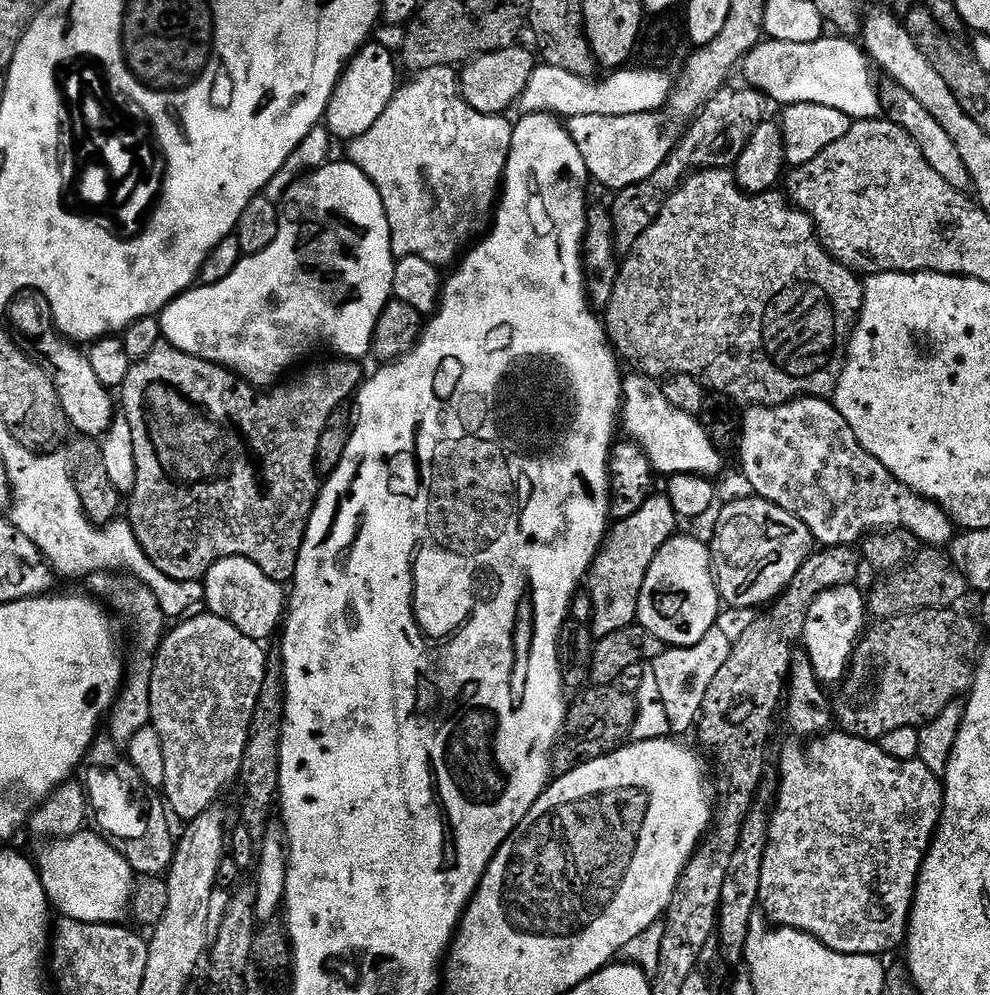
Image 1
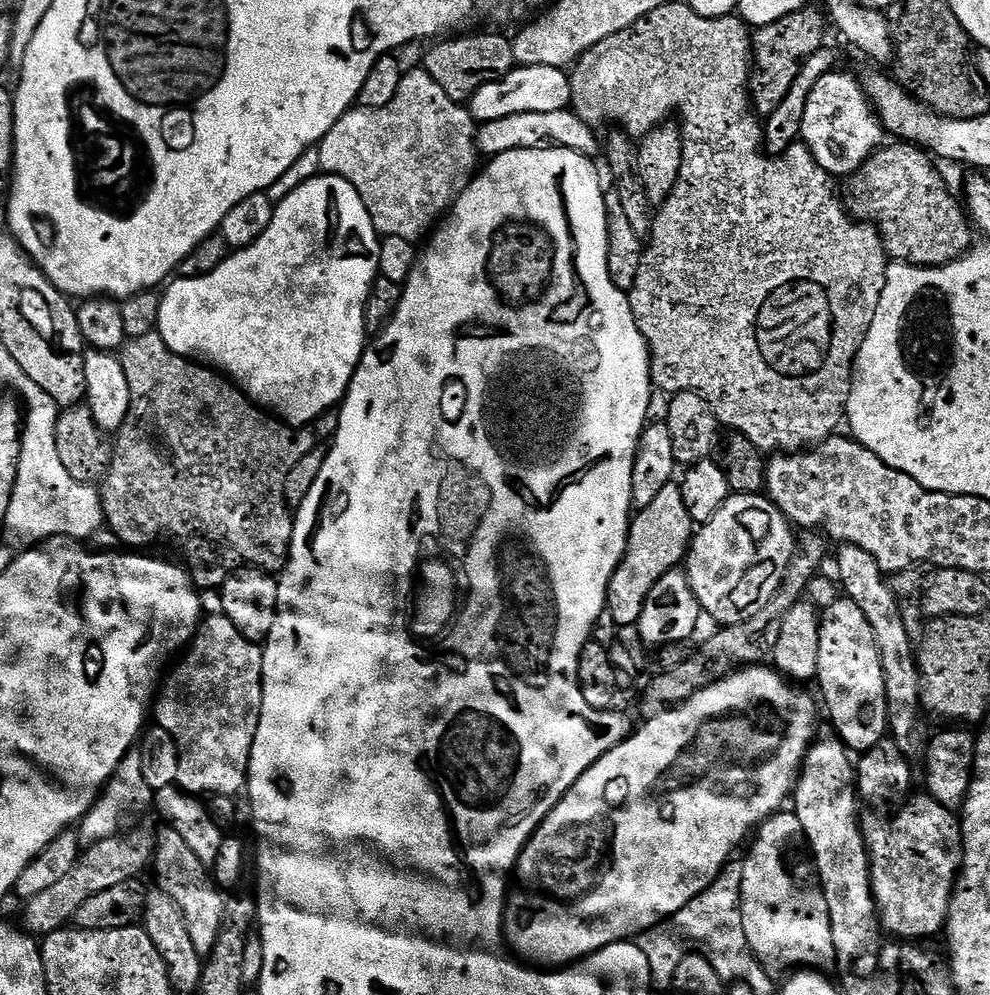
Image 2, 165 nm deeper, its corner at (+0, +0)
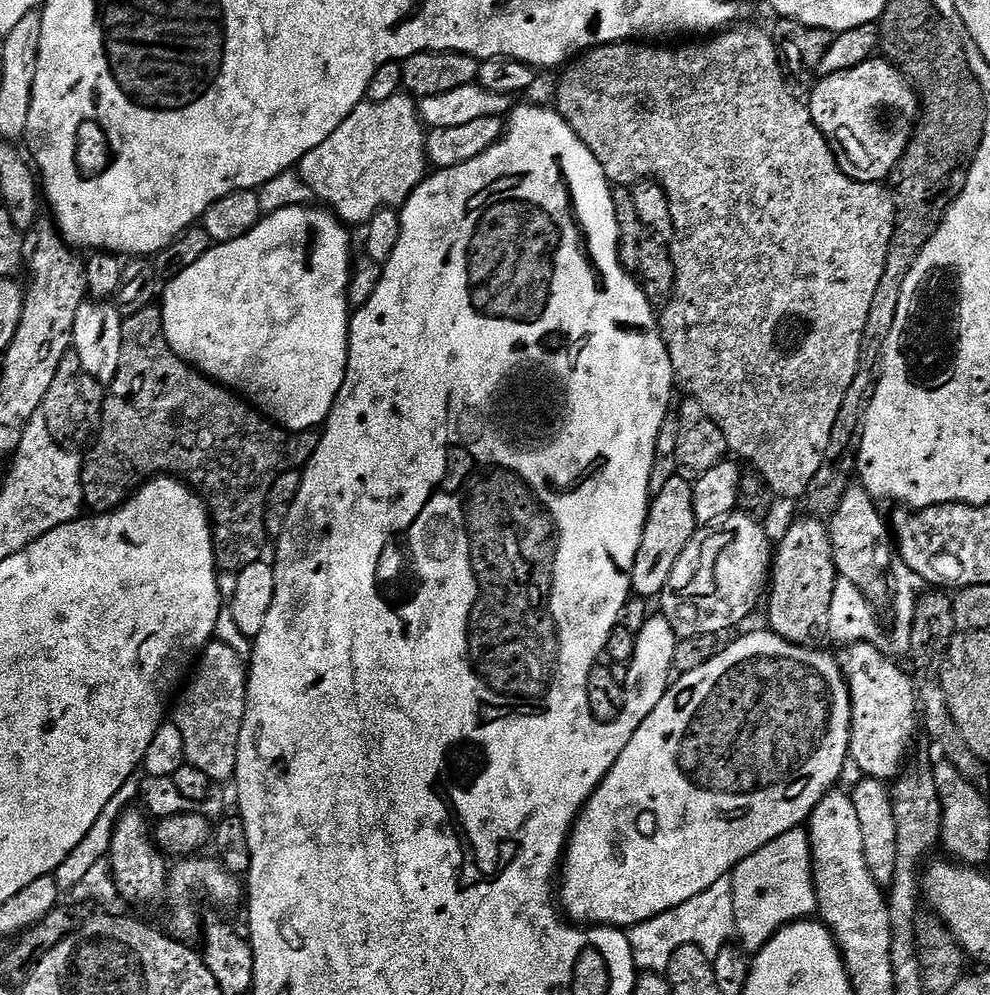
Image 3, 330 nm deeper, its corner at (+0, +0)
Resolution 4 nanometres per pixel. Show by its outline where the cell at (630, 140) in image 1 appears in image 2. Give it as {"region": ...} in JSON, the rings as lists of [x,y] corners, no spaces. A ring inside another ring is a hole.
{"region":[[[555,110],[553,113],[542,113],[542,112],[532,112],[532,113],[516,113],[512,116],[506,116],[500,120],[494,120],[491,123],[481,123],[477,129],[477,149],[488,158],[495,158],[498,154],[503,152],[515,152],[517,150],[536,150],[541,146],[548,146],[548,144],[553,140],[553,145],[559,146],[561,149],[567,150],[569,152],[580,152],[586,158],[592,158],[601,151],[602,144],[598,139],[596,141],[597,134],[594,128],[589,125],[582,118],[576,116],[575,112],[572,110]]]}

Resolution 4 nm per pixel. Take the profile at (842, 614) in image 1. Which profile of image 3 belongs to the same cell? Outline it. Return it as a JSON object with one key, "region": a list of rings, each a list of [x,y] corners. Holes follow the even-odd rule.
{"region":[[[872,642],[850,644],[838,652],[840,669],[844,672],[852,703],[848,751],[851,763],[856,763],[865,777],[892,782],[905,767],[908,747],[916,732],[918,736],[916,685],[907,671],[904,673],[894,661],[887,660],[876,646]]]}

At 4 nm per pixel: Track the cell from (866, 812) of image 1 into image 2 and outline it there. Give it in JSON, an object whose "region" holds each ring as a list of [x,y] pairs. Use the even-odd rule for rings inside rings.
{"region":[[[930,795],[914,796],[904,802],[909,804],[899,805],[900,813],[889,824],[872,824],[863,829],[868,864],[872,868],[872,897],[876,899],[876,911],[880,913],[885,933],[892,938],[901,936],[904,942],[924,942],[927,941],[927,936],[936,936],[939,932],[941,935],[945,931],[952,906],[952,894],[964,866],[961,817]]]}

